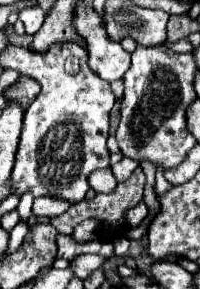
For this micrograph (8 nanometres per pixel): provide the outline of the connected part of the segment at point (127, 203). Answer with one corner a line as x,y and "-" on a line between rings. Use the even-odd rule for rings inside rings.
138,166
138,168
134,170
134,174
130,176
130,180
120,182
120,184
114,188
114,192
110,192
110,194
96,194
92,200
82,200
82,202
78,202
78,204
70,206
64,214
52,218
52,226
54,226
58,232
62,232
62,234
72,234
72,230
74,230
76,224
80,224
80,222
84,222
84,220
88,220
88,218
98,218
98,220
102,222
102,234
110,236
114,230
122,230
122,226
124,226
124,212
130,210
130,208
134,208
134,206
142,200
142,190
144,190
144,172
142,172
142,168

